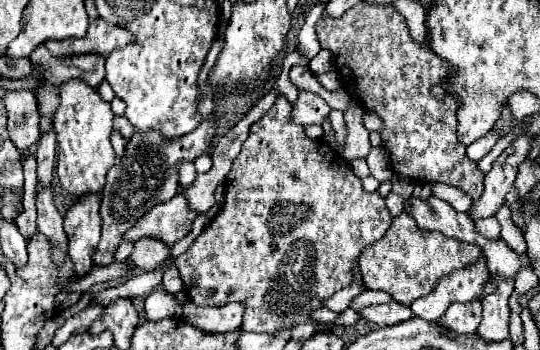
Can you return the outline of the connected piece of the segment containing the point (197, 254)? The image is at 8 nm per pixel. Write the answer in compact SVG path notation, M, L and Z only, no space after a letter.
M280 96L274 106L258 120L250 126L250 134L248 140L244 142L240 154L236 156L236 160L232 162L232 170L228 174L226 180L226 200L222 204L222 210L216 218L210 220L210 224L202 230L202 234L192 242L192 246L174 260L174 266L178 268L182 282L184 282L184 290L188 300L192 300L198 306L224 306L228 302L240 302L244 306L244 322L242 322L242 330L244 332L256 332L256 334L276 334L282 330L292 330L298 324L306 324L306 322L314 322L312 320L312 312L316 308L322 308L322 302L328 300L334 292L346 288L352 282L352 262L360 256L360 252L364 250L364 246L380 240L386 232L386 228L392 224L392 216L384 204L384 198L378 192L364 192L362 190L362 182L360 178L352 172L350 164L326 142L326 140L310 140L304 132L302 124L292 124L292 104Z

